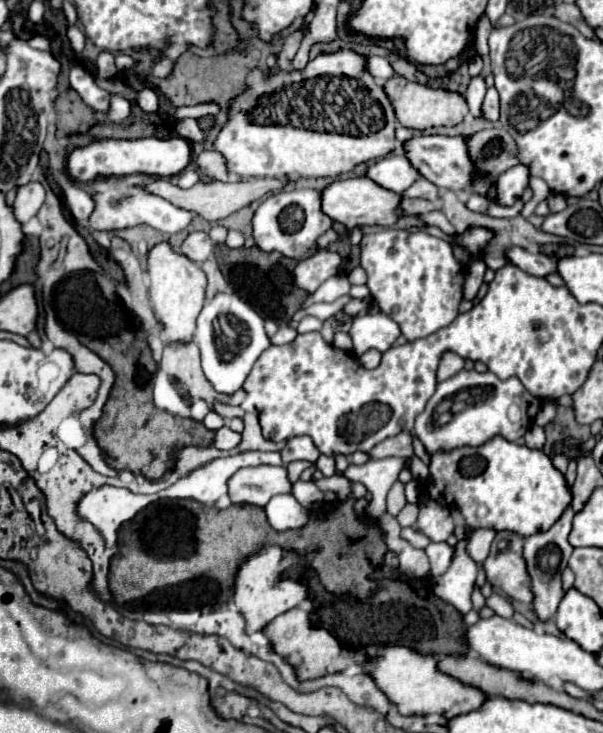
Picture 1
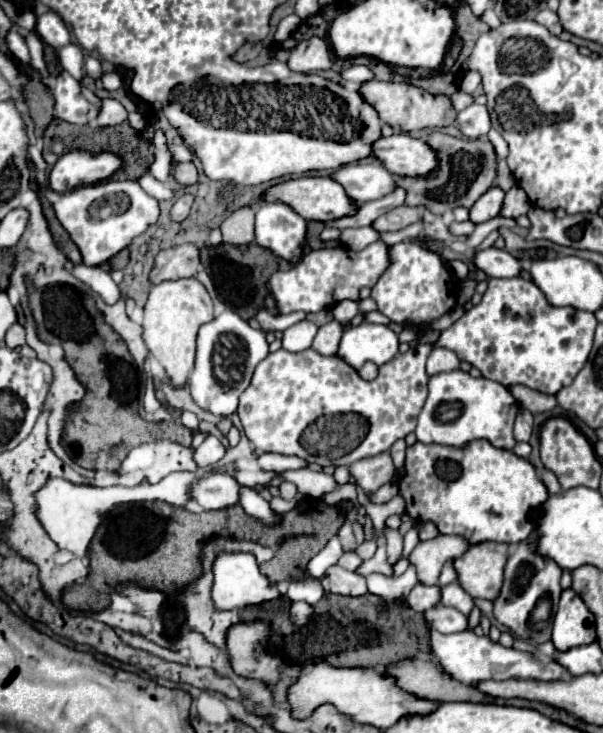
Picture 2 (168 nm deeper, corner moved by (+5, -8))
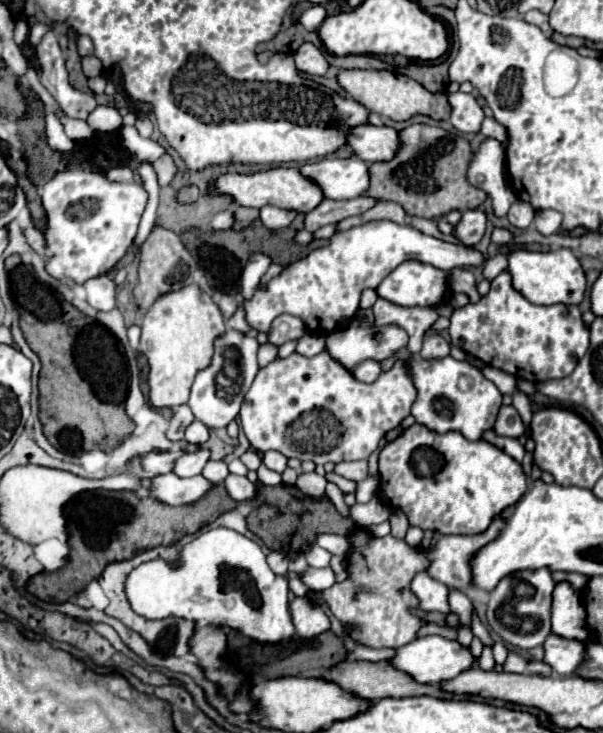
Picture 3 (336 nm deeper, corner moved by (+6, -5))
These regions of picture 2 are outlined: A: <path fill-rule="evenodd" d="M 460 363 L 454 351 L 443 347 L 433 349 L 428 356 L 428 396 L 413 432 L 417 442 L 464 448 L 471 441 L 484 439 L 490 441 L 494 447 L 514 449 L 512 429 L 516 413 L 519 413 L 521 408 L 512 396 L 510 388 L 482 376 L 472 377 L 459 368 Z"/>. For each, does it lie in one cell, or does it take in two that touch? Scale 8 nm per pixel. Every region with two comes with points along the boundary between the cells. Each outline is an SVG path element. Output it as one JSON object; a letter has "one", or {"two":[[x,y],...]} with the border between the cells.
{"A":{"two":[[458,369],[433,374],[429,377]]}}

